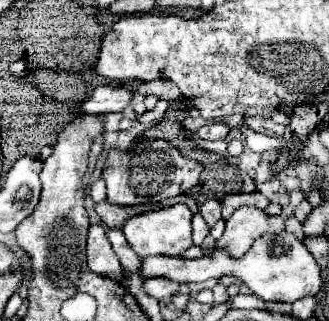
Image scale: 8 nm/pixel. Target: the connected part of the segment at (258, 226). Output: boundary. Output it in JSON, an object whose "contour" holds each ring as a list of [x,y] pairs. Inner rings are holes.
{"contour":[[[242,206],[238,208],[230,220],[226,220],[226,230],[220,240],[216,240],[212,250],[204,250],[200,246],[188,248],[182,258],[204,258],[214,254],[216,250],[226,250],[232,258],[240,258],[240,254],[246,254],[248,248],[256,238],[260,238],[264,232],[282,232],[284,220],[280,216],[266,216],[262,210],[254,206]]]}

